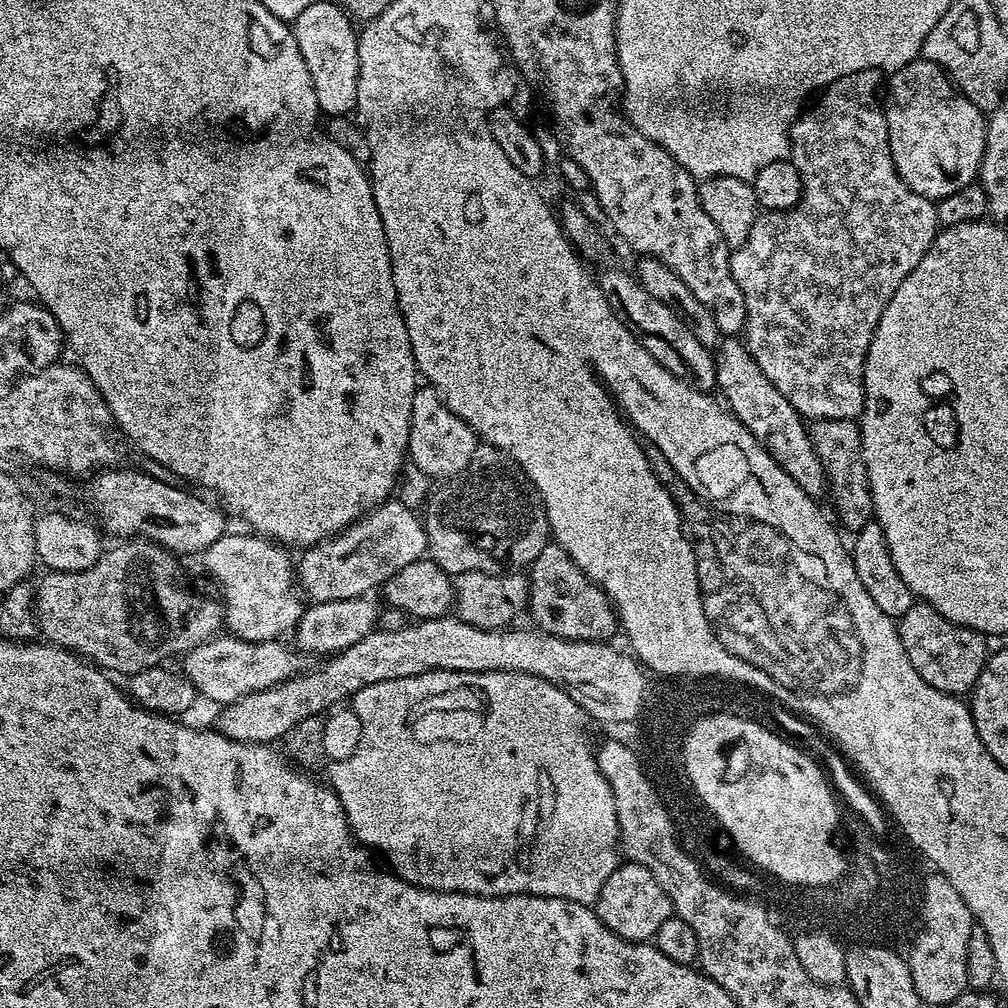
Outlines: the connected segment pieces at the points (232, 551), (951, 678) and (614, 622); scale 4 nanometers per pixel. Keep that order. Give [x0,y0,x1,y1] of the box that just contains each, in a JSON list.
[[202,534,306,642],[898,602,990,696],[527,542,618,642]]

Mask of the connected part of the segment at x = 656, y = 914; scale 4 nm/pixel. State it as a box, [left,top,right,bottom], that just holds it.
[594,862,674,942]

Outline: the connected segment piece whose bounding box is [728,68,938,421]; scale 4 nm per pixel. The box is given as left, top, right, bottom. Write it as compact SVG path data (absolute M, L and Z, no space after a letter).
M879 68L858 70L828 85L815 97L811 107L801 111L796 121L792 123L791 130L788 131L790 159L802 178L800 200L793 208L788 208L784 212L761 211L754 224L750 226L750 236L746 238L746 242L728 257L734 282L738 282L738 290L742 290L742 298L746 304L742 343L754 358L754 362L758 362L758 370L762 370L762 374L766 374L766 378L774 382L774 390L778 390L778 394L782 394L782 398L786 398L786 402L794 406L794 410L801 418L807 418L809 421L856 420L859 417L864 405L864 363L872 335L878 326L878 318L882 318L882 310L886 310L890 298L894 298L894 290L902 286L902 278L906 278L906 274L910 274L910 270L914 270L914 266L922 262L926 250L934 242L938 231L935 203L922 194L914 194L914 190L910 190L896 172L886 134L882 100L878 95L881 88L882 73Z

